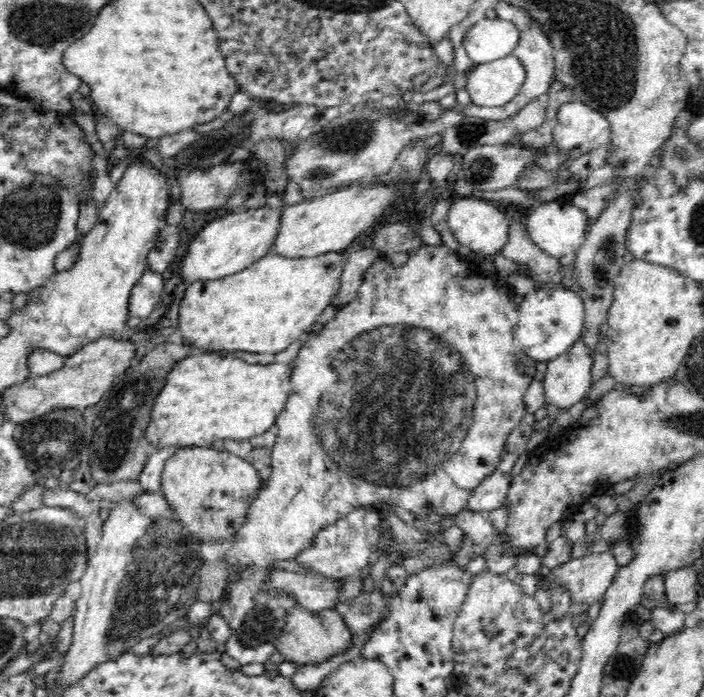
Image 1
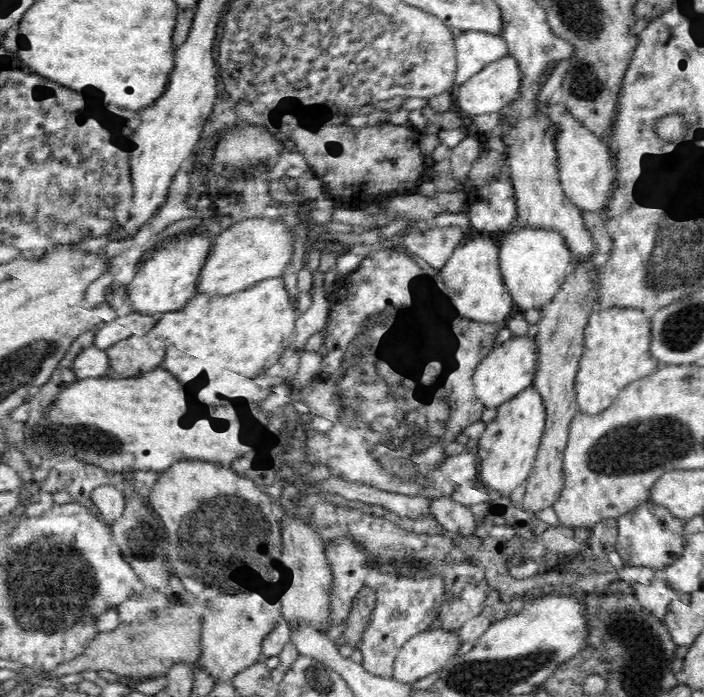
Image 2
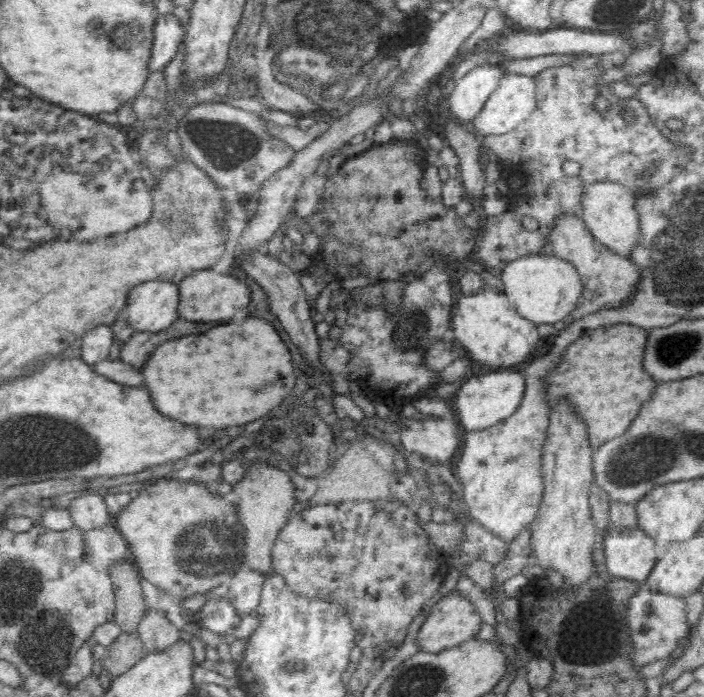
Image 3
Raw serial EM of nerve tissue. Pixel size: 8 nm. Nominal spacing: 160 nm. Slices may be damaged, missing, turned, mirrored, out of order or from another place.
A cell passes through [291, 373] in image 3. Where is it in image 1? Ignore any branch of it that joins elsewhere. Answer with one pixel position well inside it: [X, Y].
[263, 308]

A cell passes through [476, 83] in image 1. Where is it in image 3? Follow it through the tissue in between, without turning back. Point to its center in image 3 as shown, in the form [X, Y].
[514, 101]

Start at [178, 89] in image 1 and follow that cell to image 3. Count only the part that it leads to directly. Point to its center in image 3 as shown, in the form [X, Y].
[88, 45]

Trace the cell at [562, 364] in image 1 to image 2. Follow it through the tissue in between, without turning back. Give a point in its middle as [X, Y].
[509, 448]

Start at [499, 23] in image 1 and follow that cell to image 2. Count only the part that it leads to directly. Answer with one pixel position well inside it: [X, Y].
[475, 50]

